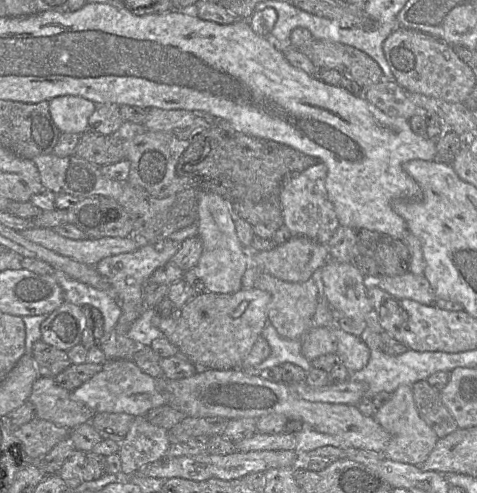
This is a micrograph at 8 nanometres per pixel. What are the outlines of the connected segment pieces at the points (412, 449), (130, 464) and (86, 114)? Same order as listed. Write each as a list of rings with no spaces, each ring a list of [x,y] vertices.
[[[399,386],[391,394],[390,399],[376,409],[373,417],[390,434],[390,441],[382,452],[386,459],[418,466],[427,459],[438,440],[434,430],[425,423],[416,409],[412,386]]]
[[[142,415],[135,416],[126,437],[119,443],[120,475],[134,475],[144,465],[165,457],[169,447],[168,430],[151,424]]]
[[[64,95],[49,100],[51,118],[61,133],[84,133],[95,108],[94,102],[80,96]]]

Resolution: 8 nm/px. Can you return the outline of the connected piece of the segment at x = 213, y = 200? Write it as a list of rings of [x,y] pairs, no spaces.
[[[198,191],[198,237],[202,242],[202,253],[196,267],[200,271],[205,291],[232,294],[242,289],[242,277],[250,261],[248,250],[237,237],[234,217],[228,201],[222,196]]]

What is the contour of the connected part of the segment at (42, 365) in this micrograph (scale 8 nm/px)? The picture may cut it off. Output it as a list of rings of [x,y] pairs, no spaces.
[[[41,339],[34,342],[31,354],[36,365],[38,377],[54,378],[71,365],[66,351],[57,349]]]

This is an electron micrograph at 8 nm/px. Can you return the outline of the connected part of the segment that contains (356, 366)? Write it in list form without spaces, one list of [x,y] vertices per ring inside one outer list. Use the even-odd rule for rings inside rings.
[[[335,321],[329,326],[336,336],[338,347],[336,354],[349,373],[363,369],[370,358],[370,350],[360,337],[342,330]]]

